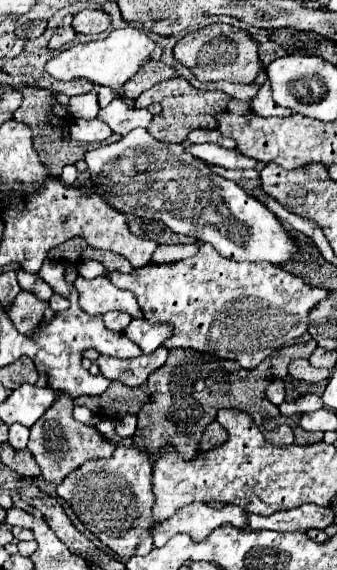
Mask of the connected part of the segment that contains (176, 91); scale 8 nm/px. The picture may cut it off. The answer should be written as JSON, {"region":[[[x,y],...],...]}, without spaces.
{"region":[[[176,76],[170,80],[164,80],[156,86],[152,86],[150,90],[146,90],[138,100],[136,100],[136,108],[146,108],[154,102],[162,104],[162,112],[158,116],[154,116],[148,132],[162,140],[162,142],[182,142],[186,140],[188,132],[194,128],[208,128],[208,130],[218,130],[218,122],[216,118],[220,114],[226,114],[226,106],[232,100],[232,96],[228,96],[222,90],[198,90],[194,88],[188,80]]]}

